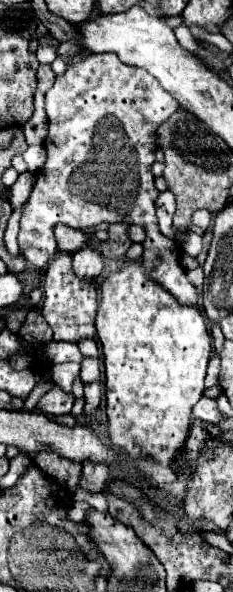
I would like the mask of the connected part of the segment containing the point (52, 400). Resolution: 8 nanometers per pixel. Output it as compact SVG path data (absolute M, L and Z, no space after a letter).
M54 386L46 396L40 398L37 408L50 414L68 414L71 412L74 402L72 394L64 394L58 386Z

